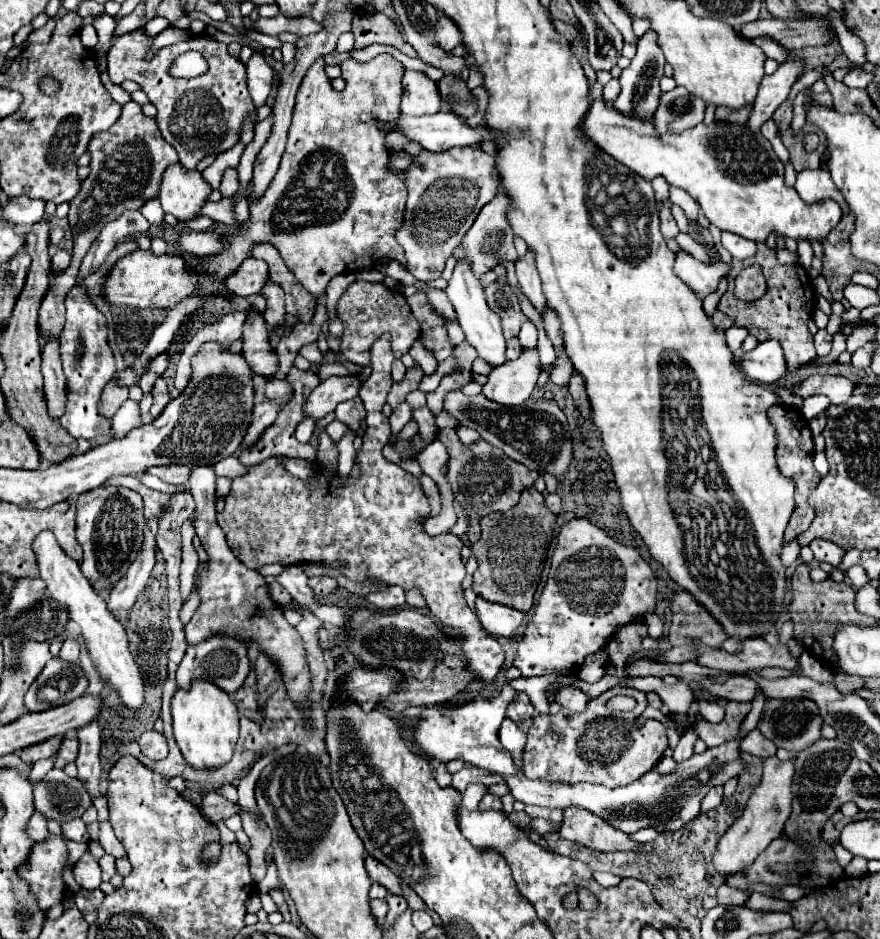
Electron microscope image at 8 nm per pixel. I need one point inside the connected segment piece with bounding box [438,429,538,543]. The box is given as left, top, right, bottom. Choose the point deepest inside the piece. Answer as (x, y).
(484, 480)

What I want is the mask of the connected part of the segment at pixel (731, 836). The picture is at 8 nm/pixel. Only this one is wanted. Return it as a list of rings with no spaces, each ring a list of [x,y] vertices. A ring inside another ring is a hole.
[[[774,755],[774,757],[768,757],[764,761],[764,775],[762,775],[760,785],[750,795],[742,817],[734,821],[734,825],[724,833],[724,837],[718,843],[718,851],[714,853],[716,871],[720,871],[724,875],[744,871],[770,845],[770,841],[774,841],[784,831],[784,823],[788,821],[788,815],[792,811],[794,773],[796,773],[794,771],[794,759],[780,761]]]

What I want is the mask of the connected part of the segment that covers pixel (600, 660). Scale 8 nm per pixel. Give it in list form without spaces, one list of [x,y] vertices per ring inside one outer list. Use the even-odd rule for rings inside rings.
[[[598,651],[596,655],[588,655],[584,667],[580,667],[580,671],[578,671],[578,677],[586,683],[600,681],[606,675],[606,671],[604,671],[606,661],[608,661],[608,651]]]

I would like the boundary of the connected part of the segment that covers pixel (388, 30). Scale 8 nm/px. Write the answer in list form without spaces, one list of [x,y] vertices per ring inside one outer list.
[[[360,11],[353,19],[351,30],[355,38],[354,47],[357,49],[377,43],[394,46],[409,57],[417,57],[414,48],[403,40],[396,23],[384,13]]]

